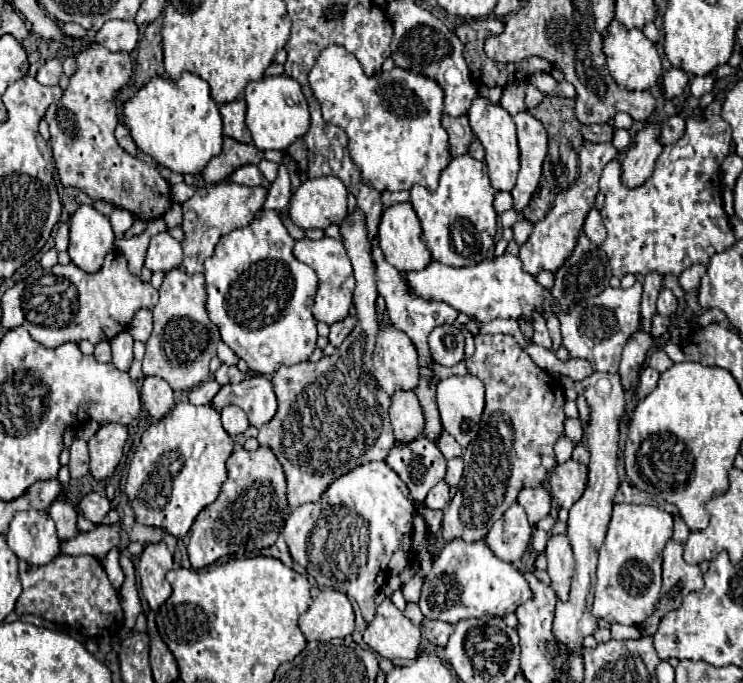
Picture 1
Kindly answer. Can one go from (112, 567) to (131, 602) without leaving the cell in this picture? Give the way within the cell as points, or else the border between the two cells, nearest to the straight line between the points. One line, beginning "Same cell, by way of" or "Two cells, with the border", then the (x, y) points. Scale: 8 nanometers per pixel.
Two cells, with the border (118, 591), (120, 591), (122, 586), (125, 584), (125, 572), (122, 570), (122, 567), (119, 563), (120, 553)

